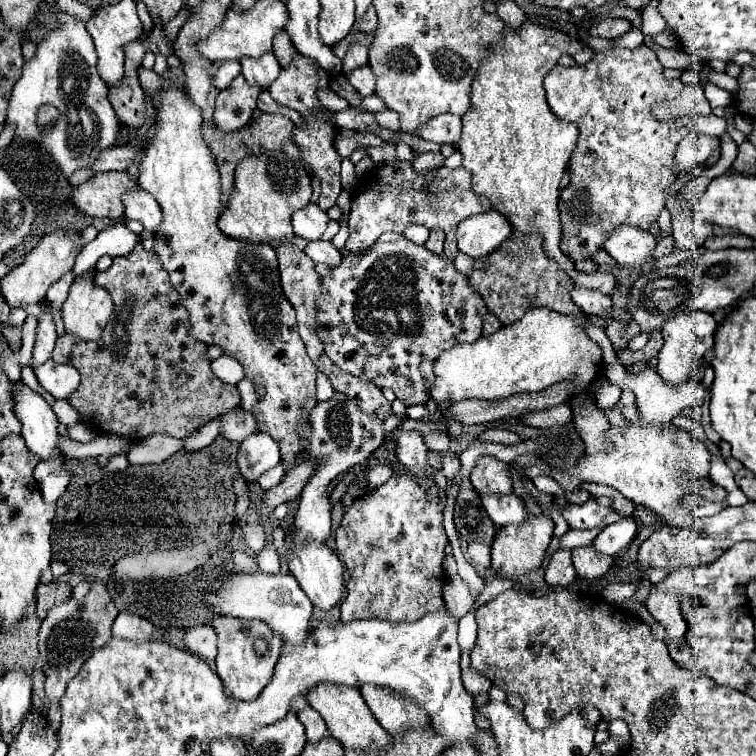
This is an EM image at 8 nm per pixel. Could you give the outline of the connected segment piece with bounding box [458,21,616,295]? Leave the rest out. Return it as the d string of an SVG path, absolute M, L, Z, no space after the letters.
M524 21L522 27L502 33L500 41L486 51L480 59L480 67L476 71L476 79L470 89L470 111L462 115L462 137L458 151L462 153L462 165L472 173L472 189L492 201L492 207L500 211L508 221L514 225L516 231L538 231L544 235L544 251L558 261L558 265L568 271L576 285L598 289L606 295L612 295L616 289L616 277L606 271L594 271L590 275L578 273L572 261L560 251L560 211L558 211L558 197L560 197L560 179L566 171L570 153L574 151L578 139L578 127L574 123L560 121L546 103L544 91L544 77L548 71L558 63L562 55L574 55L576 51L584 49L582 43L572 41L566 33L557 29L550 29Z

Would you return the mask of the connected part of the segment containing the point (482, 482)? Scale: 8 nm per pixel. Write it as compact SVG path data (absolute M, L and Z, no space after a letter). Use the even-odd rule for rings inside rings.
M480 457L472 469L470 475L472 487L478 493L512 493L512 477L510 477L510 465L496 459L496 457Z

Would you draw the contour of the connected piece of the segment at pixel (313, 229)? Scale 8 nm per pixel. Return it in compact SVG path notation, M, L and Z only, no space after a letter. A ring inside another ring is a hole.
M310 203L308 207L294 211L290 217L290 223L292 223L296 235L300 235L308 241L314 241L314 239L320 239L322 233L326 231L328 215L324 211L320 211L320 207L316 207L314 203Z

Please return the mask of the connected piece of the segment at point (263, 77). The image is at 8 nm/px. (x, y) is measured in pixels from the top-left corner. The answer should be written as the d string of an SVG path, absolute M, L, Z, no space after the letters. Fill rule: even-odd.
M264 53L256 59L240 59L242 75L248 83L256 83L260 87L268 87L280 73L280 65L272 53Z

